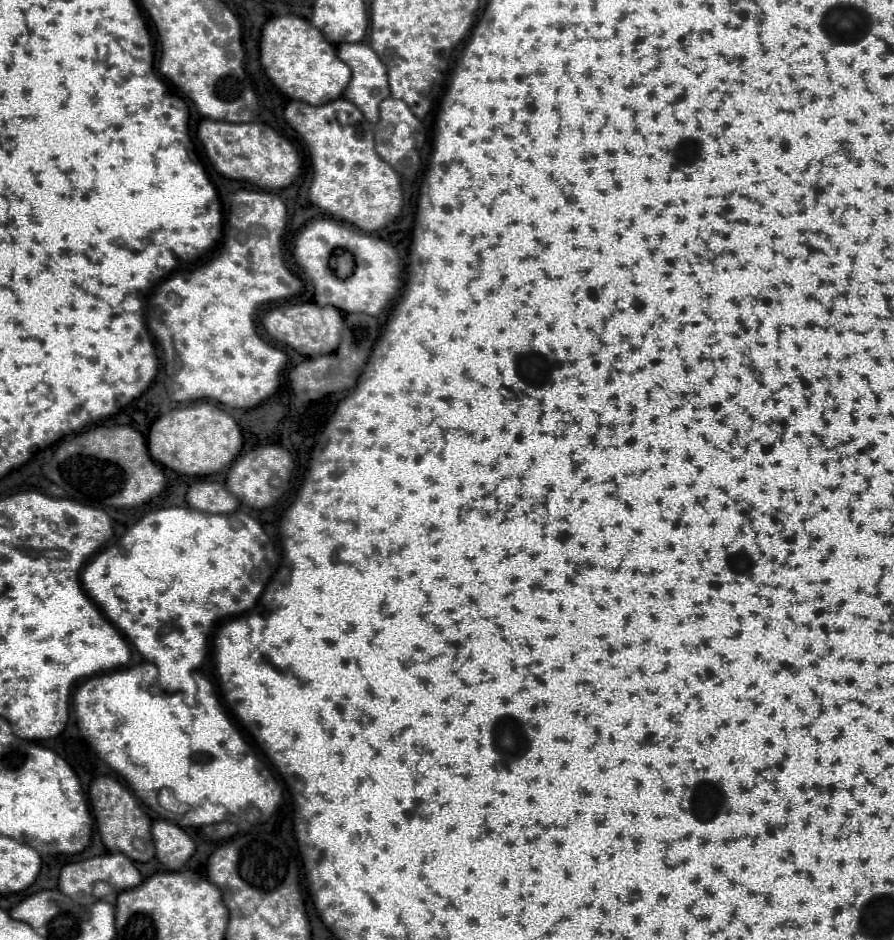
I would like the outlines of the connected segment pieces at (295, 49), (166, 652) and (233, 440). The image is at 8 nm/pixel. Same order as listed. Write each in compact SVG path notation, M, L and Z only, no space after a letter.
M297 15L273 17L261 31L261 65L267 77L291 99L305 101L309 105L325 105L343 95L349 83L349 67L337 57L335 47L323 37L323 33Z
M167 507L167 509L157 509L157 511L151 511L147 513L143 519L139 519L125 535L119 539L111 535L111 539L99 549L95 551L83 565L81 573L79 573L79 581L81 581L81 587L83 591L89 595L89 599L97 605L97 607L103 607L103 615L107 615L115 627L137 647L137 650L142 655L141 663L153 663L157 665L157 681L159 681L159 687L169 691L169 693L185 693L185 695L193 695L197 691L197 685L195 685L195 679L193 679L193 671L198 669L206 656L206 650L213 636L207 636L207 634L214 633L213 627L217 627L219 619L223 617L231 617L231 615L243 615L245 611L251 611L259 599L259 595L263 593L267 583L270 581L273 571L277 569L279 565L279 553L275 551L275 545L273 541L267 537L267 533L263 531L263 527L253 519L249 517L247 513L231 513L231 515L215 515L215 513L203 513L203 511L197 511L197 509L191 509L191 507Z
M211 401L177 407L159 417L149 431L149 455L163 467L183 475L211 475L229 467L239 455L243 435L235 419Z

